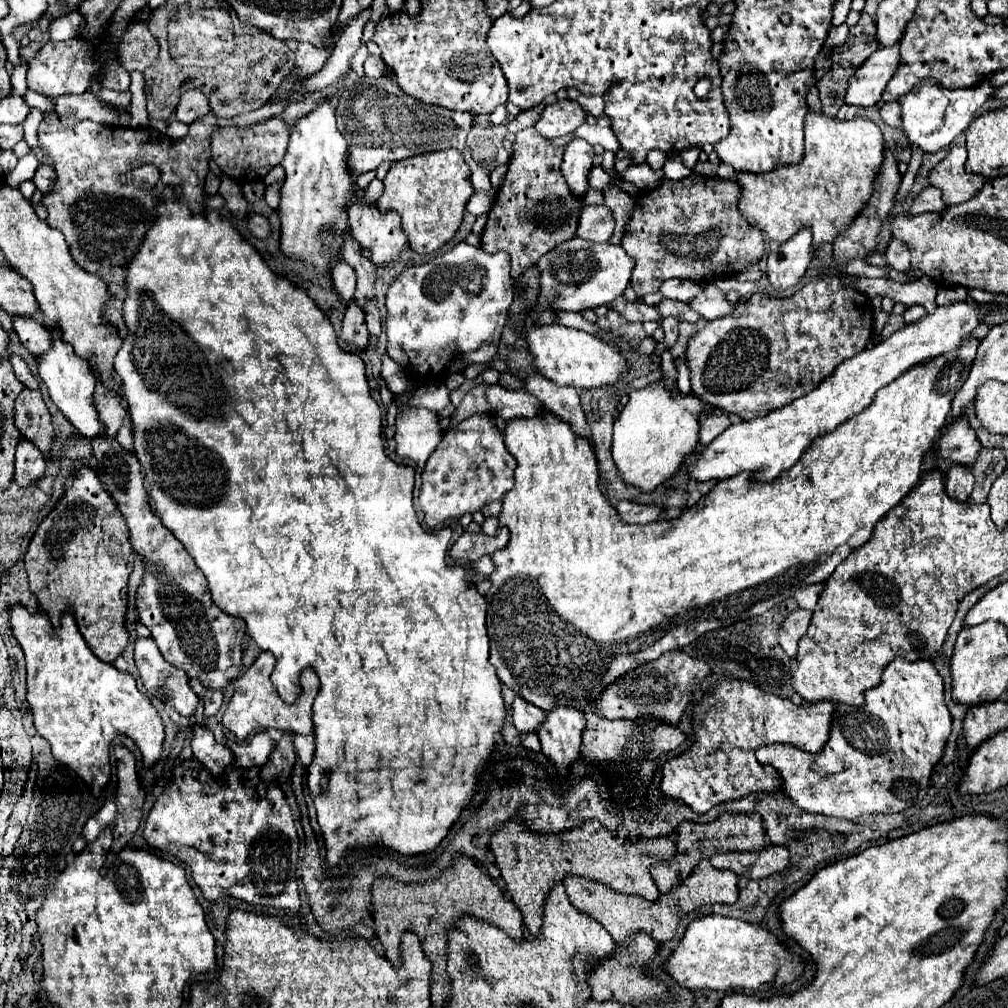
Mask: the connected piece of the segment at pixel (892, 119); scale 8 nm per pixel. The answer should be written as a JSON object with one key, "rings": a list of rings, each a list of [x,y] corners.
{"rings":[[[892,101],[892,103],[884,103],[880,107],[880,115],[882,119],[890,125],[890,127],[896,127],[896,129],[902,129],[902,121],[900,121],[900,109],[898,107],[898,101]]]}

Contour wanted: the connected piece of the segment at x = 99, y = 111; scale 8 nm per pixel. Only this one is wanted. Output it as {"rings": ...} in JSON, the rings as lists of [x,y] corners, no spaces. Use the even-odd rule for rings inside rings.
{"rings":[[[94,93],[82,95],[62,95],[52,99],[52,111],[58,115],[62,125],[74,125],[82,119],[90,119],[102,125],[118,125],[120,115],[114,113],[108,105],[100,103]]]}

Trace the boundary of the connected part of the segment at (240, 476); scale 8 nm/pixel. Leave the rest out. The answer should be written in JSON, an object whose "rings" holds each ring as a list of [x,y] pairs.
{"rings":[[[166,189],[166,207],[168,213],[164,217],[160,217],[150,231],[146,233],[146,239],[140,247],[140,251],[136,253],[136,257],[132,259],[132,263],[126,267],[126,281],[128,281],[128,297],[124,301],[124,321],[130,329],[128,337],[124,339],[122,349],[118,351],[116,359],[114,359],[114,371],[116,375],[122,379],[122,393],[126,395],[126,403],[128,403],[128,411],[130,411],[130,421],[132,421],[132,429],[134,429],[134,449],[136,449],[136,457],[144,469],[144,477],[146,477],[146,485],[148,485],[148,493],[156,505],[156,511],[160,513],[160,519],[164,523],[166,529],[170,529],[176,539],[180,539],[186,547],[186,551],[194,557],[196,565],[200,567],[200,571],[206,575],[208,579],[208,587],[210,593],[214,597],[214,601],[218,603],[218,607],[222,607],[226,613],[240,617],[246,621],[248,633],[252,637],[252,641],[262,649],[262,651],[270,651],[272,655],[276,655],[276,669],[272,673],[274,685],[280,693],[280,697],[286,703],[294,703],[301,692],[300,673],[303,669],[312,667],[322,683],[322,689],[316,697],[316,705],[312,707],[312,723],[314,723],[314,739],[316,739],[316,751],[314,751],[314,759],[312,765],[308,767],[308,775],[306,775],[306,785],[310,791],[310,797],[314,801],[316,813],[318,813],[318,825],[322,829],[322,837],[324,837],[324,845],[326,845],[326,863],[328,867],[338,867],[340,859],[344,859],[352,849],[366,849],[366,847],[382,847],[382,849],[390,849],[398,855],[424,855],[434,851],[442,839],[448,835],[450,827],[458,821],[460,813],[470,805],[472,795],[476,793],[476,783],[480,781],[482,773],[486,771],[486,767],[492,763],[492,753],[496,747],[496,735],[502,731],[504,727],[504,717],[506,717],[506,707],[504,707],[504,699],[502,699],[502,683],[496,677],[496,669],[492,667],[490,659],[488,659],[488,631],[486,631],[486,599],[466,583],[464,579],[464,569],[462,567],[452,567],[446,563],[448,557],[448,545],[452,539],[452,531],[450,527],[444,527],[440,531],[428,531],[418,523],[416,511],[414,511],[414,503],[412,503],[412,489],[414,489],[414,469],[406,467],[406,465],[398,465],[394,463],[386,453],[384,453],[384,441],[382,441],[382,433],[380,433],[380,407],[378,403],[370,397],[370,389],[368,389],[368,381],[364,375],[364,363],[360,357],[356,355],[348,355],[338,347],[336,341],[336,333],[334,327],[330,325],[330,321],[326,321],[324,313],[316,307],[316,303],[306,295],[304,289],[296,289],[292,283],[288,283],[286,279],[274,275],[268,265],[262,261],[262,257],[258,255],[258,251],[246,243],[242,239],[242,235],[230,225],[230,221],[226,219],[218,219],[216,223],[210,223],[204,215],[194,215],[190,207],[180,207],[176,193],[172,189]]]}

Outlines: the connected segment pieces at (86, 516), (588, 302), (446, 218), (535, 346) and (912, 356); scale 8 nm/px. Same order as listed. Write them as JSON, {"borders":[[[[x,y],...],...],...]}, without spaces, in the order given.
{"borders":[[[[80,467],[78,475],[74,479],[68,479],[66,493],[60,499],[58,507],[42,521],[36,535],[32,537],[28,553],[24,557],[24,565],[30,581],[30,593],[36,595],[40,609],[48,613],[52,625],[60,625],[62,613],[72,613],[82,637],[96,653],[96,657],[106,663],[114,663],[116,657],[122,655],[128,645],[128,631],[124,627],[124,621],[128,609],[128,583],[130,573],[134,569],[134,557],[136,553],[130,545],[128,525],[122,513],[118,511],[118,505],[102,489],[96,473],[90,467]]],[[[574,237],[554,247],[554,251],[548,251],[536,263],[536,267],[542,271],[540,299],[556,301],[562,307],[562,311],[580,313],[586,309],[596,309],[600,305],[612,303],[618,295],[622,295],[630,283],[634,259],[628,257],[620,245],[614,245],[610,241],[590,243],[586,239]]],[[[458,149],[434,151],[392,163],[392,169],[384,179],[384,193],[378,199],[378,209],[400,213],[410,249],[428,255],[454,237],[472,193],[470,169],[466,167],[462,153]]],[[[554,323],[548,327],[528,327],[524,329],[524,335],[528,341],[528,351],[532,353],[538,371],[558,385],[594,389],[614,385],[620,377],[628,373],[628,361],[616,349],[584,331]]],[[[954,301],[946,307],[938,307],[934,313],[924,315],[912,325],[896,331],[888,339],[864,349],[854,359],[844,361],[826,381],[820,383],[812,393],[788,403],[786,407],[770,411],[766,417],[752,421],[732,423],[722,435],[718,435],[706,447],[700,447],[696,461],[690,465],[688,477],[694,481],[728,479],[742,471],[750,473],[750,481],[770,481],[782,471],[790,469],[812,443],[814,437],[834,431],[840,423],[866,409],[876,391],[896,381],[910,367],[934,359],[946,351],[958,349],[964,335],[970,335],[986,313],[994,311],[996,303],[974,303]]]]}

